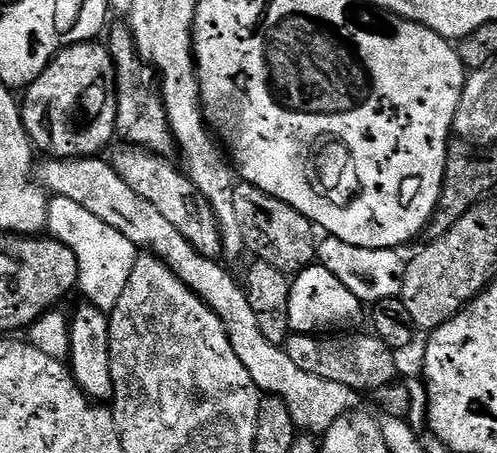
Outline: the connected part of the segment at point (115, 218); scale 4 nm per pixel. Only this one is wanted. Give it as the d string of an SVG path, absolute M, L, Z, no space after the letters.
M47 158L42 162L44 164L40 168L38 165L37 168L37 183L40 188L50 193L52 197L60 196L61 198L69 198L70 201L77 202L85 210L89 210L89 213L93 214L94 217L99 218L101 222L105 222L108 226L113 226L114 230L119 230L129 242L135 244L137 249L146 250L150 255L156 256L158 260L162 260L167 265L167 268L173 270L173 274L191 292L197 293L215 311L217 318L225 326L227 337L237 354L237 358L241 358L241 366L245 366L245 370L249 370L249 378L253 378L253 382L258 386L260 393L276 396L285 402L296 429L302 430L307 434L323 434L339 416L347 414L356 407L355 399L357 399L357 396L352 388L341 386L341 382L329 382L325 378L317 378L317 374L305 374L305 370L301 370L301 366L294 365L293 358L289 358L280 345L270 344L265 338L265 334L261 334L261 330L257 326L257 318L253 314L253 306L249 306L249 298L244 285L240 281L238 284L218 264L220 262L218 259L203 256L196 248L189 246L189 242L185 242L185 238L181 238L181 230L177 230L177 226L172 226L150 202L145 202L145 198L141 198L141 194L129 190L129 186L125 186L125 182L118 176L115 169L111 167L106 159L56 160Z

